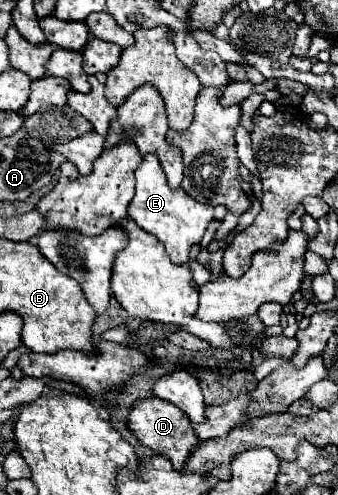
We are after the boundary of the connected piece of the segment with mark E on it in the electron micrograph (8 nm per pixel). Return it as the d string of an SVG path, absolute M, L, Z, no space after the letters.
M149 153L143 157L141 167L135 171L135 197L129 203L129 219L141 229L155 235L167 249L173 263L189 263L189 249L203 239L203 233L213 219L213 205L199 203L185 189L171 189L157 155Z

